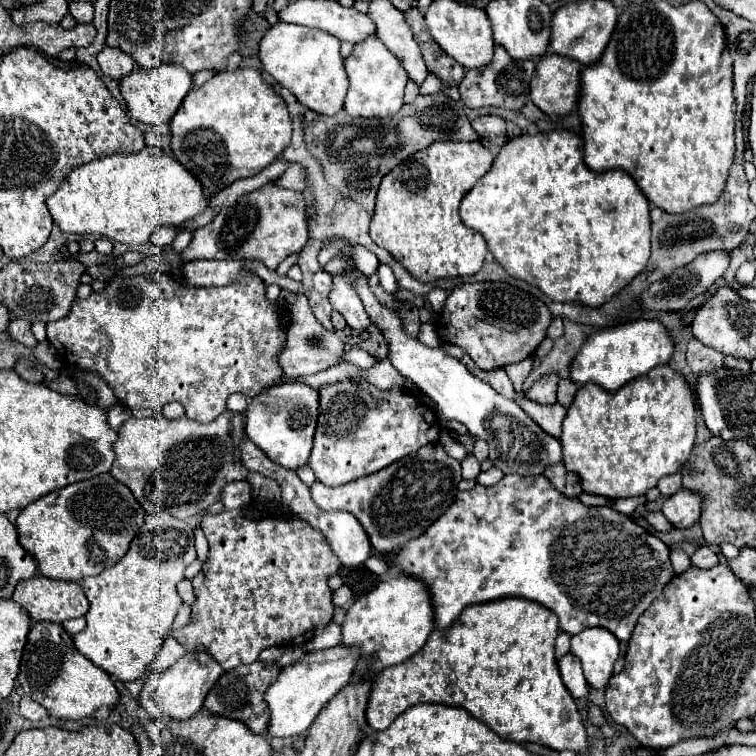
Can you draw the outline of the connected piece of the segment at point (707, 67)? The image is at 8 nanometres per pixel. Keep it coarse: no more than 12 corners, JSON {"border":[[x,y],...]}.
{"border":[[702,1],[630,3],[582,69],[584,163],[714,203],[733,60]]}

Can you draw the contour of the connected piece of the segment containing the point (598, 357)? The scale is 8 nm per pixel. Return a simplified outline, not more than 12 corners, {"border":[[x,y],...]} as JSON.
{"border":[[636,319],[594,333],[572,379],[616,391],[666,365],[674,339]]}

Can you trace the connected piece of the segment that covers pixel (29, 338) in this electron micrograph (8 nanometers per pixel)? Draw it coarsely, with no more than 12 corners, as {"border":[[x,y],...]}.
{"border":[[12,319],[8,333],[14,341],[36,347],[30,321]]}

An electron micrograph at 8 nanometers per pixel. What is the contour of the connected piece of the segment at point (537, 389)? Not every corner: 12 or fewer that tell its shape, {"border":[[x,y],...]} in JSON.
{"border":[[544,375],[528,397],[542,405],[556,403],[558,375]]}

